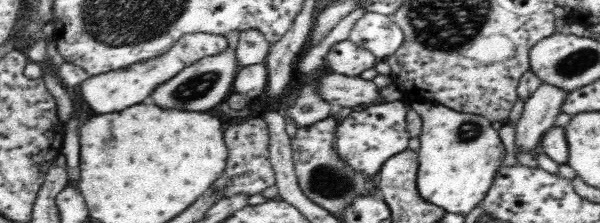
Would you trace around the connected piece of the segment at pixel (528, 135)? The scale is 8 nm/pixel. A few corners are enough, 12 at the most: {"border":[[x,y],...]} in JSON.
{"border":[[546,83],[524,104],[516,149],[537,153],[569,92]]}

